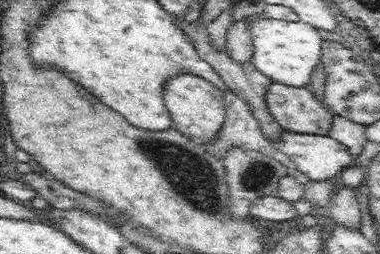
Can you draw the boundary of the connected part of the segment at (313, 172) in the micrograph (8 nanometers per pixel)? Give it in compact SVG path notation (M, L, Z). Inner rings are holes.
M283 131L281 137L277 141L273 141L273 146L289 157L295 167L305 173L312 181L339 178L341 172L351 165L354 158L347 146L327 135L309 135L308 133Z

